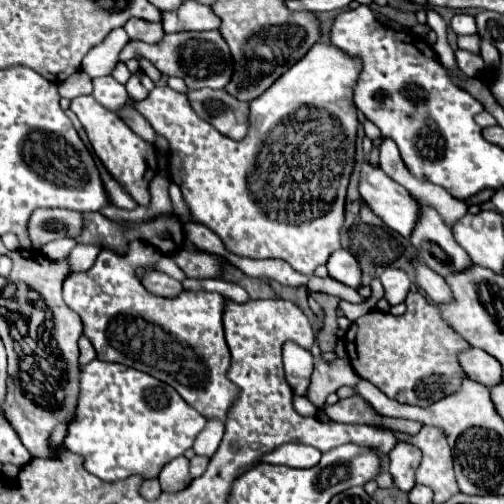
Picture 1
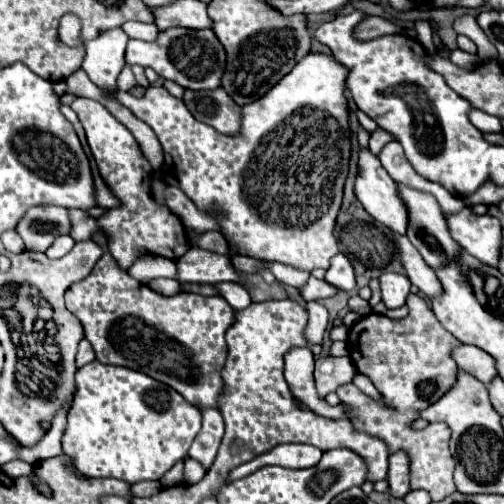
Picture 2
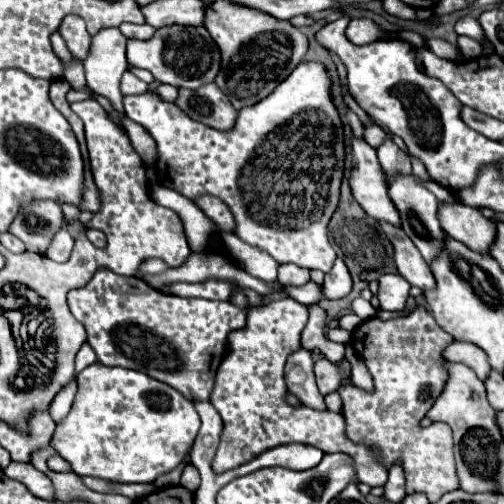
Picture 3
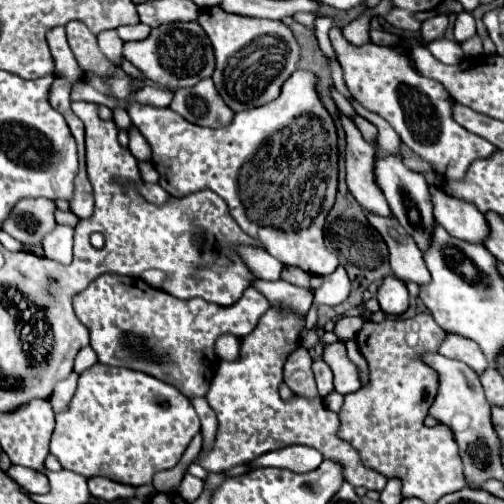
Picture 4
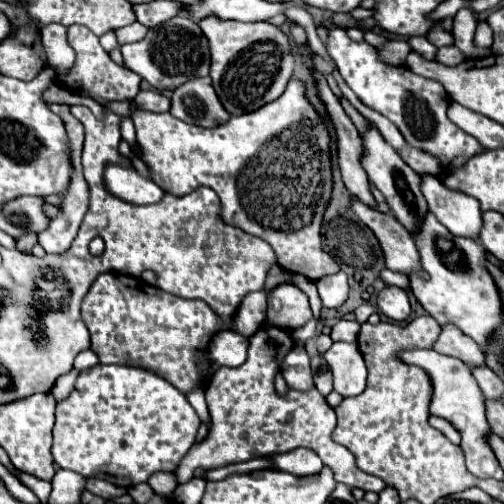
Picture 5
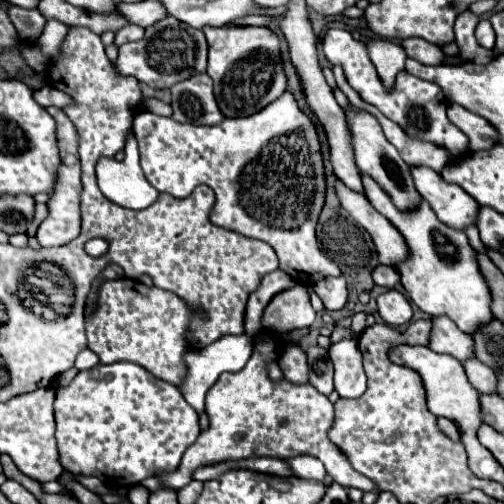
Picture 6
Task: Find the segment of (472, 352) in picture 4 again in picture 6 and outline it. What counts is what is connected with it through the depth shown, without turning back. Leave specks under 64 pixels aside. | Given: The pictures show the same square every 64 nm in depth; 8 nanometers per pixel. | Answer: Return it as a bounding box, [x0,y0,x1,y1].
[430,316,474,362]

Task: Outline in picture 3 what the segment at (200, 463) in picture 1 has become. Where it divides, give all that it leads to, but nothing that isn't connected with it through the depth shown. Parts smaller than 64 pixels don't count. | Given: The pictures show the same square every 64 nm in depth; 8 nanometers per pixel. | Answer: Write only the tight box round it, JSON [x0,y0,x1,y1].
[180,464,200,490]

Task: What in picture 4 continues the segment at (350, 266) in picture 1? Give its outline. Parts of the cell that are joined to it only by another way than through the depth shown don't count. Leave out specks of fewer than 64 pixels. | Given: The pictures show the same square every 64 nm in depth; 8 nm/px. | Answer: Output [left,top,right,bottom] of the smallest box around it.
[314,266,350,306]

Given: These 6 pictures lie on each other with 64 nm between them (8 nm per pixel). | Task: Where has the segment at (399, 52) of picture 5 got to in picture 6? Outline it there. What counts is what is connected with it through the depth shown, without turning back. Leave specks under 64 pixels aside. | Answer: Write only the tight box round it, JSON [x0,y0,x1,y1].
[368,38,406,88]

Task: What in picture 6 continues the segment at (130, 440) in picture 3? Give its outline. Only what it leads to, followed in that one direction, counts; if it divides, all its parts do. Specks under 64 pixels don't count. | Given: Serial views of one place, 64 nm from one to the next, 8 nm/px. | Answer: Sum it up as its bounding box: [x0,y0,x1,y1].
[54,362,200,488]

